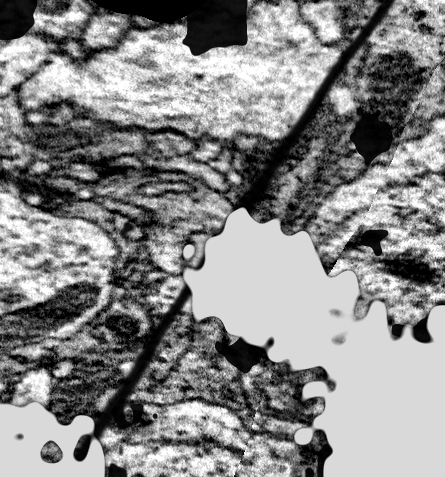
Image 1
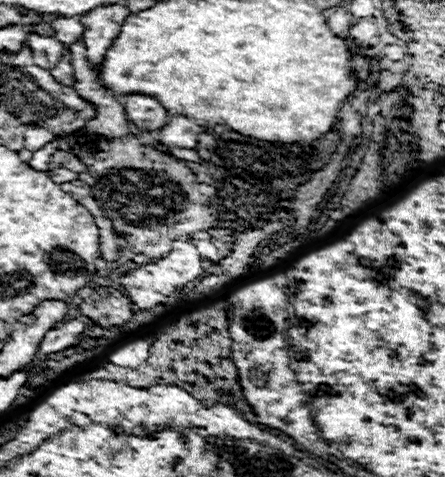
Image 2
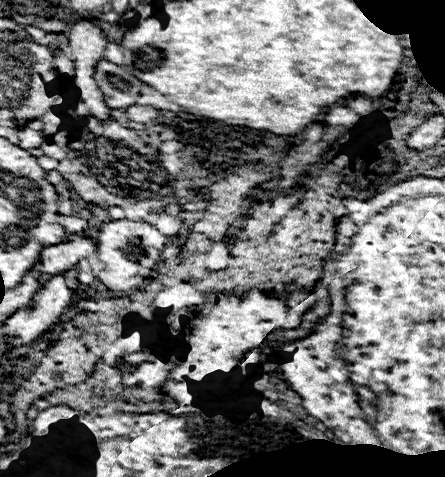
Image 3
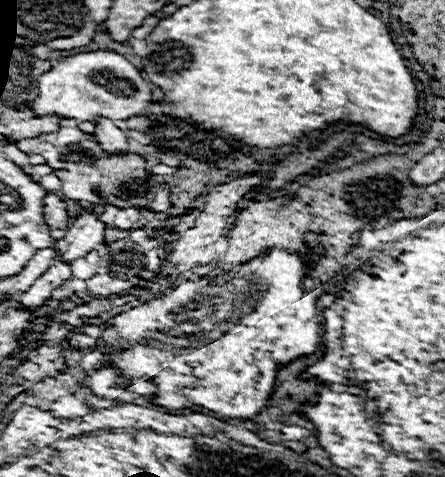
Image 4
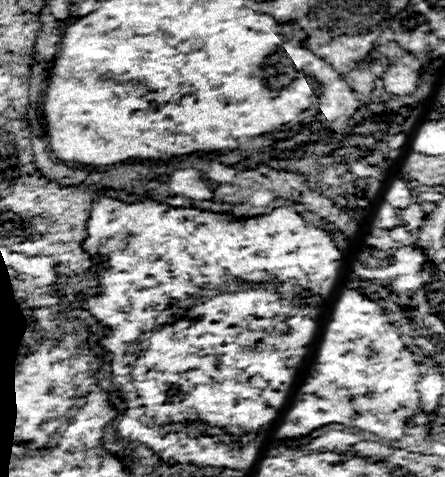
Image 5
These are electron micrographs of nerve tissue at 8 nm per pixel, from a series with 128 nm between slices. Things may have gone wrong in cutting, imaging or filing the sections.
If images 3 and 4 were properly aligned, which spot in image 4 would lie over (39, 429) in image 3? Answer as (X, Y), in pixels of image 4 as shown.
(22, 420)

